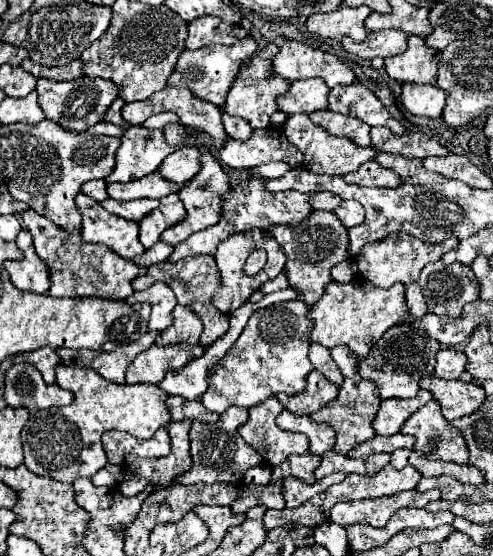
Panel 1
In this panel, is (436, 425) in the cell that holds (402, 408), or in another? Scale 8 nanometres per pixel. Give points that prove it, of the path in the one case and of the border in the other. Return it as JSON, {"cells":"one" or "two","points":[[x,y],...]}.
{"cells":"two","points":[[400,432],[404,421],[410,415],[418,412],[433,398]]}

